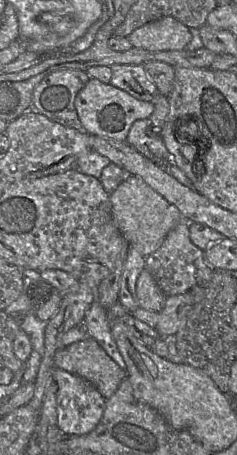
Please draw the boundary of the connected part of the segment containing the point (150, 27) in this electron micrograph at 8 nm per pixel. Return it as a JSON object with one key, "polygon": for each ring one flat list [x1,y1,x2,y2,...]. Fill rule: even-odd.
{"polygon":[[172,16,146,22,126,37,133,47,149,51,182,50,193,40,190,29]]}

